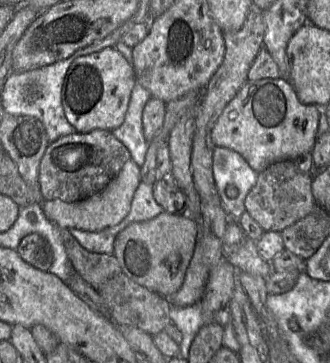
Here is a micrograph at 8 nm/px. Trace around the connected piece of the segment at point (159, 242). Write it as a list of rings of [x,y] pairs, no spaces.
[[[163,212],[141,222],[134,222],[121,231],[114,242],[113,255],[121,270],[139,285],[170,298],[183,285],[187,268],[192,259],[200,226],[189,215]]]

